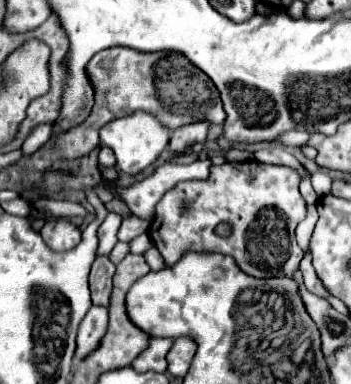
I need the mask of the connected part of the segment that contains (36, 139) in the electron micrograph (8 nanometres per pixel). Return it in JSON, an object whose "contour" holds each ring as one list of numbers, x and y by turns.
{"contour":[[43,124,43,126,37,126,35,130,33,130,33,134,25,140,25,144,23,144,23,148,21,148,21,152,23,152,23,156,31,156,39,146,43,146,47,140,51,138,51,126,49,124]]}

